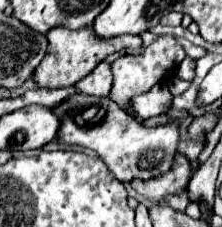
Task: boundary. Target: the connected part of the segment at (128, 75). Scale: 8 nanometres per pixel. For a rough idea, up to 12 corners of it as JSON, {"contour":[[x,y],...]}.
{"contour":[[161,35],[139,55],[111,63],[113,99],[133,97],[165,81],[185,51]]}

